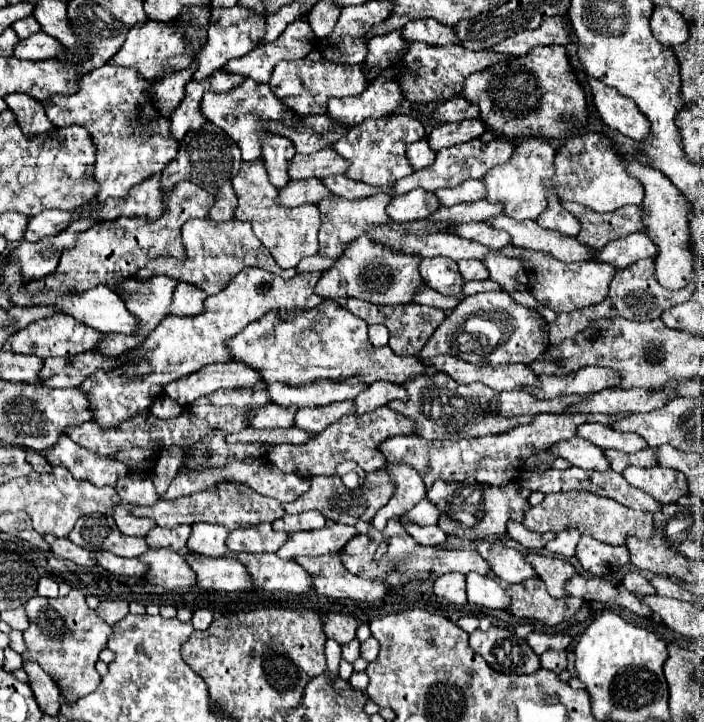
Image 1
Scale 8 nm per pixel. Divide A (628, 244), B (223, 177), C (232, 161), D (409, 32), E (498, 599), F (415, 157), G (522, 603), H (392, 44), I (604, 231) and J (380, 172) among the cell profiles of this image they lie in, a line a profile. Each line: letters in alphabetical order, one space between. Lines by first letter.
A
B C
D
E
F
G
H
I
J

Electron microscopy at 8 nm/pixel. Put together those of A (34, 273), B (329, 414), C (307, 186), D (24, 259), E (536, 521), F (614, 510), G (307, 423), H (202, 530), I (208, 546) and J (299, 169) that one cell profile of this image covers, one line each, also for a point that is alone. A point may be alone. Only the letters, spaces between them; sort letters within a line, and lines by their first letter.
A D
B G
C
E F
H I
J

